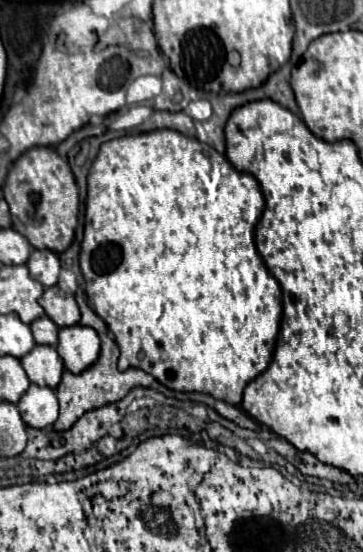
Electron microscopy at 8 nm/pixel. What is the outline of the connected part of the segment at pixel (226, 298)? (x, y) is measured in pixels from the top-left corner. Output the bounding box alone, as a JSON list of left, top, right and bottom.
[81,129,281,405]

